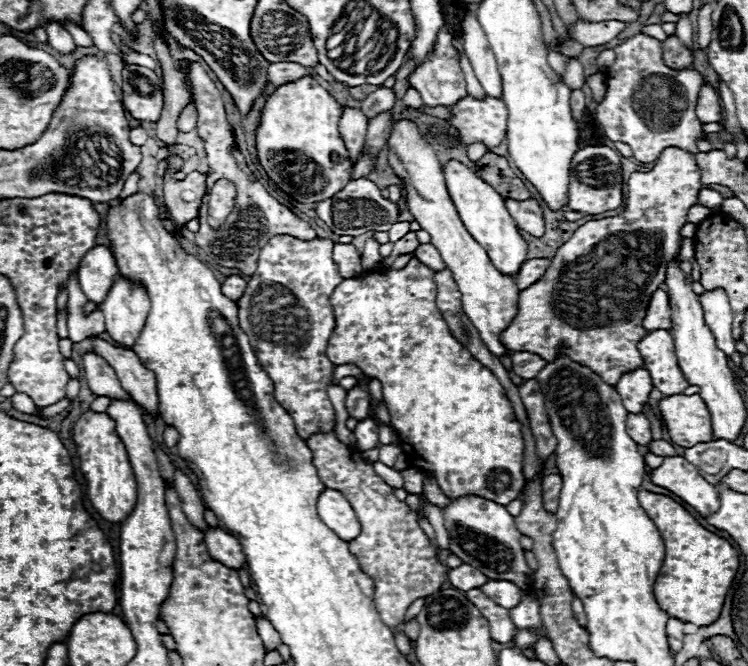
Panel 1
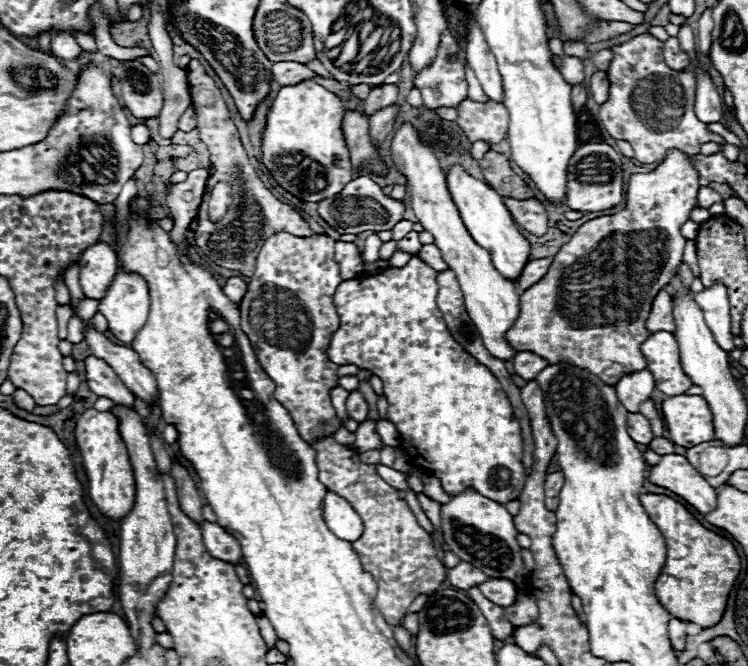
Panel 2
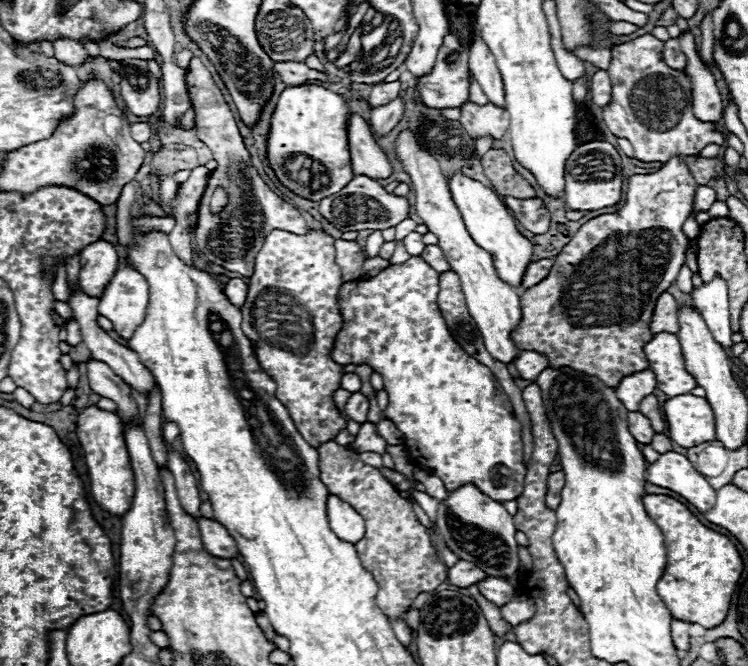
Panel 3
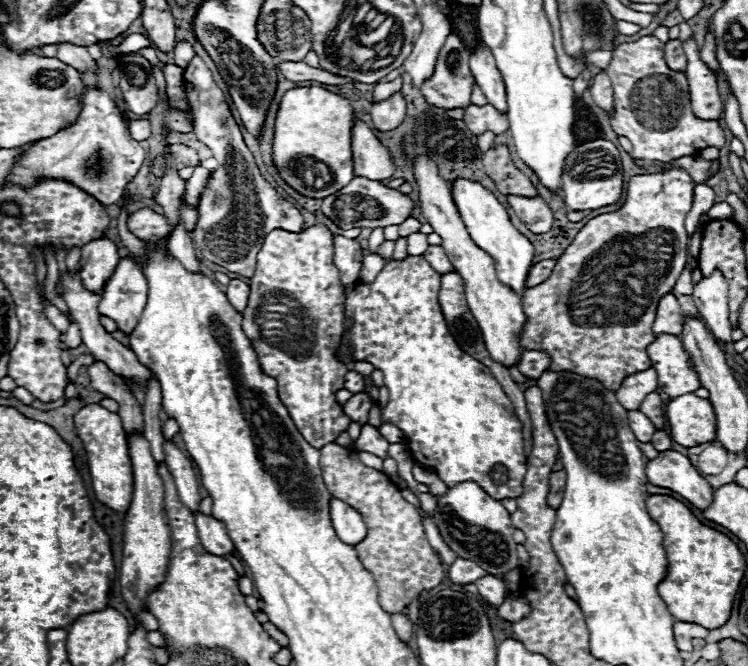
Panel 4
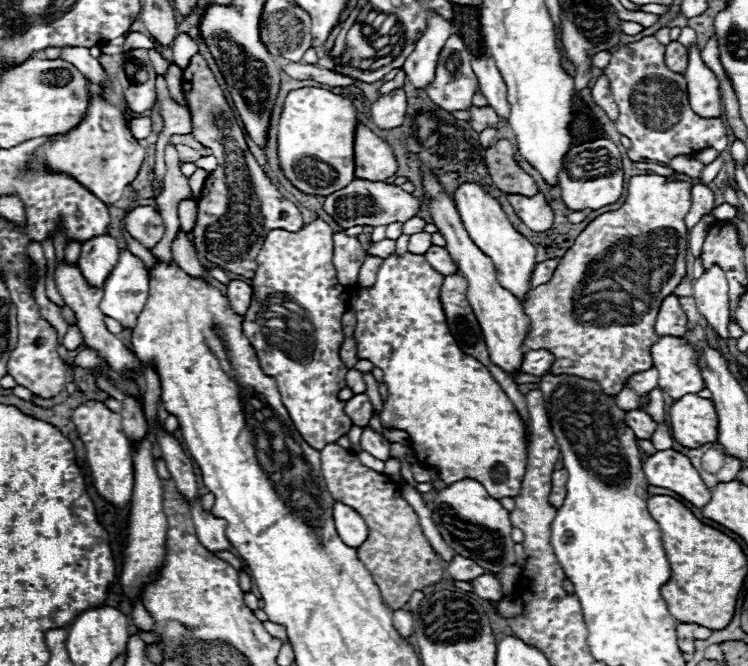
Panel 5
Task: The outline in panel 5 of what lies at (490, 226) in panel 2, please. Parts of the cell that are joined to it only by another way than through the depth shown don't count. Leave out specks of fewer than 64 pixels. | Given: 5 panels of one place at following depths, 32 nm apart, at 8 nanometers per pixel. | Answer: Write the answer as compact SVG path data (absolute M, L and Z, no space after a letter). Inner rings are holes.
M462 182L458 186L458 190L454 192L454 204L456 204L456 210L458 210L460 218L462 218L462 224L464 224L466 232L468 232L468 236L472 238L472 242L486 256L492 258L492 262L496 266L498 282L504 288L508 288L514 296L524 298L526 292L530 290L532 268L536 266L536 260L534 260L536 258L536 250L534 250L534 246L520 232L514 230L514 226L508 220L504 208L480 184Z

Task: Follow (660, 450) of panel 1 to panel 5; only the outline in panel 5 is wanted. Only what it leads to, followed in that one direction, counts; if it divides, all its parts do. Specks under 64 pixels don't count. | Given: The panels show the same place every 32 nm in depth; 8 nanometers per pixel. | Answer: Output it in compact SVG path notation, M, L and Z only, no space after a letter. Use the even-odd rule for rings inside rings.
M662 422L662 424L656 428L656 432L654 432L654 436L650 438L650 442L654 444L656 450L668 450L668 448L672 448L674 440L672 440L672 434L670 434L670 428L668 428L666 422Z

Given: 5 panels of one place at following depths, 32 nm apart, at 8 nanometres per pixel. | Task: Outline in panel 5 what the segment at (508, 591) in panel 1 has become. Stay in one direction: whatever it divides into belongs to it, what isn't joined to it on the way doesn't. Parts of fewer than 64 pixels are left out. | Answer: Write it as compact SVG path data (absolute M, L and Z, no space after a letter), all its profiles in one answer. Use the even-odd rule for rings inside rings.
M484 574L476 580L472 580L472 586L476 590L476 594L482 598L482 600L488 600L488 602L502 602L504 600L504 592L502 592L502 584L496 576L492 574Z

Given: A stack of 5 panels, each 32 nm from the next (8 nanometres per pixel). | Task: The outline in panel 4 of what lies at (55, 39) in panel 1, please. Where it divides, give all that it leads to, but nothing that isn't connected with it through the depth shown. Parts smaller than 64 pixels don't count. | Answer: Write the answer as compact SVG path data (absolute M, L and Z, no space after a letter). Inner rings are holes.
M56 44L56 48L58 48L56 58L64 60L64 64L72 64L78 70L92 70L94 72L94 58L90 58L90 54L84 46Z

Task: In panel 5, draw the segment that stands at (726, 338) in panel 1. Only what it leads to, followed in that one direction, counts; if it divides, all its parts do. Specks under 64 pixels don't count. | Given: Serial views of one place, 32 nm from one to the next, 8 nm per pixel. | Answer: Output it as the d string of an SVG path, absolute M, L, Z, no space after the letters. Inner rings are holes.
M712 266L704 272L694 284L692 298L700 314L706 318L708 326L720 336L730 338L728 322L730 322L730 308L728 308L728 282L724 272L718 266Z

